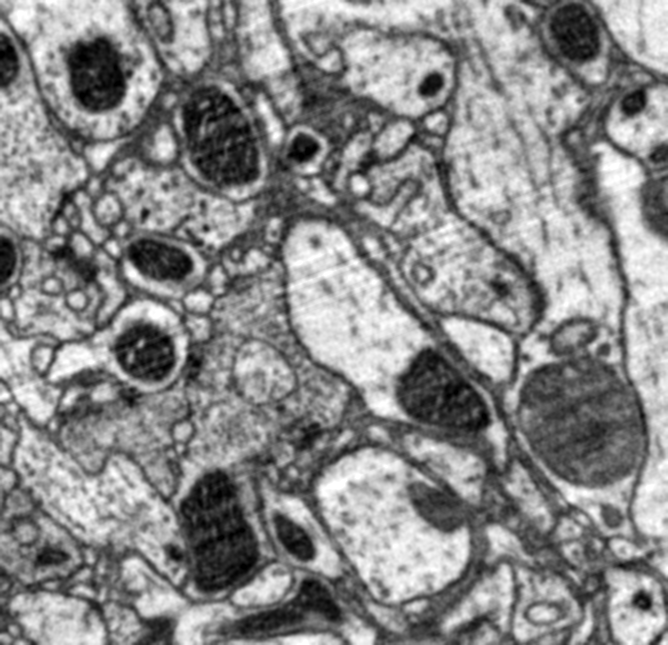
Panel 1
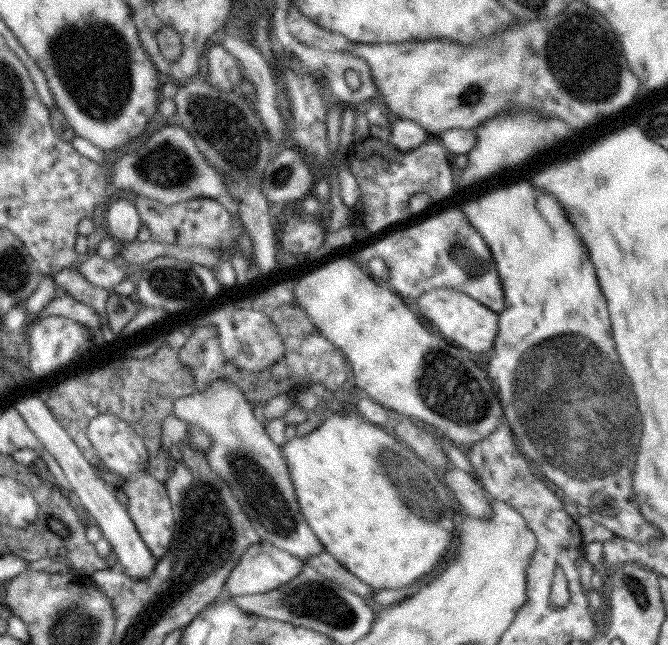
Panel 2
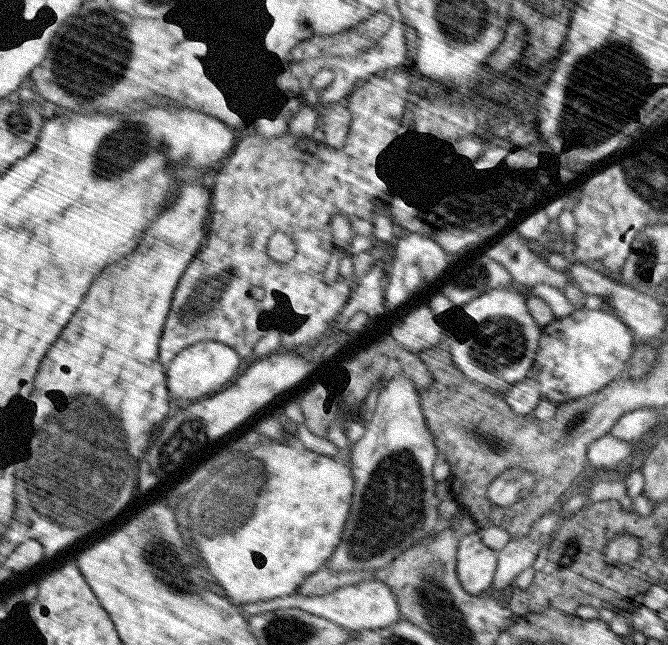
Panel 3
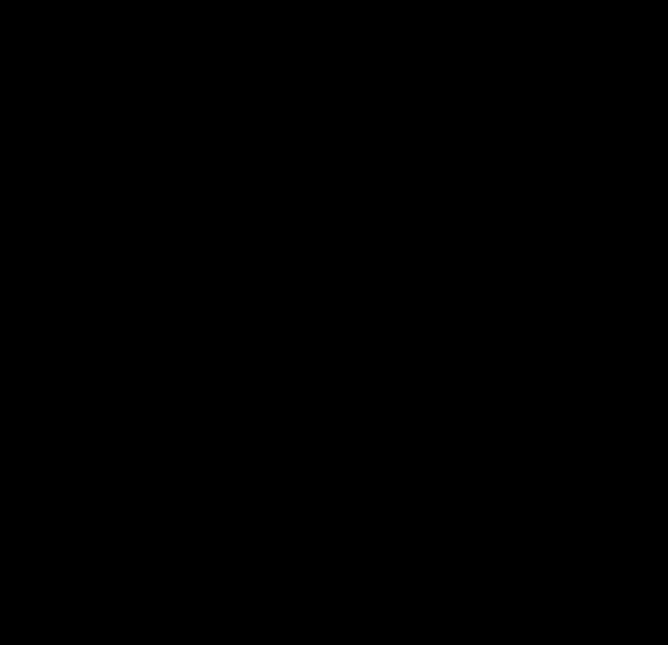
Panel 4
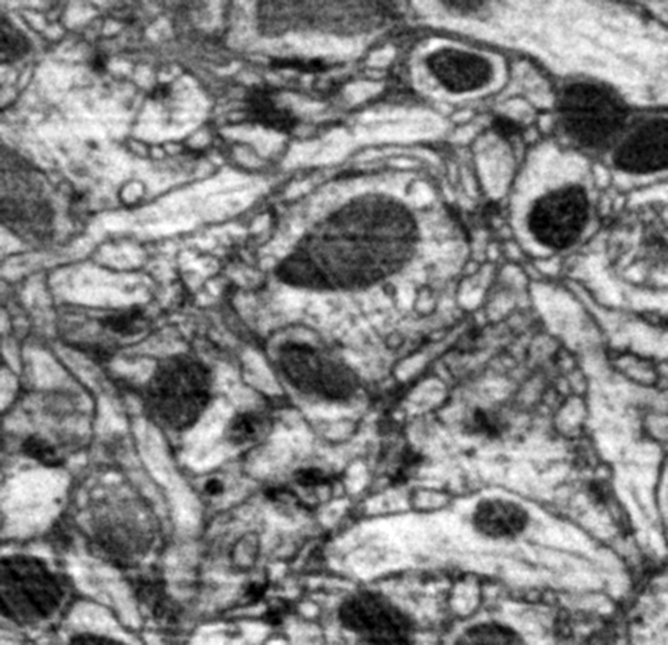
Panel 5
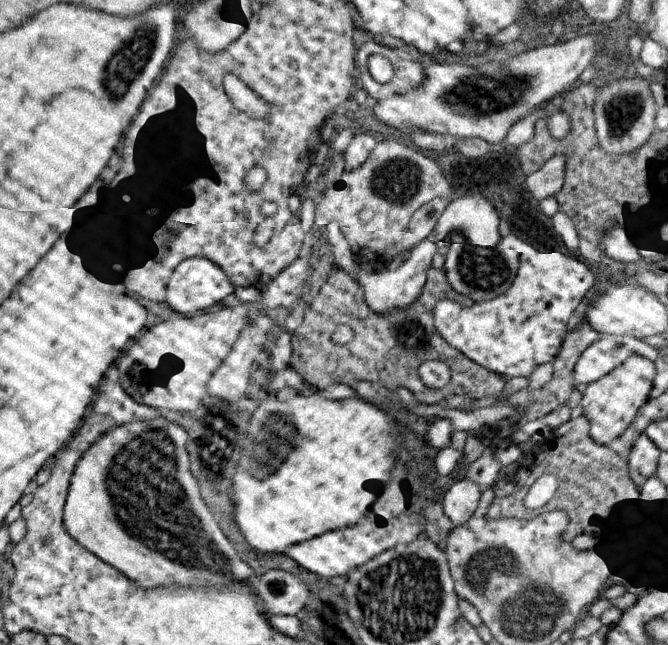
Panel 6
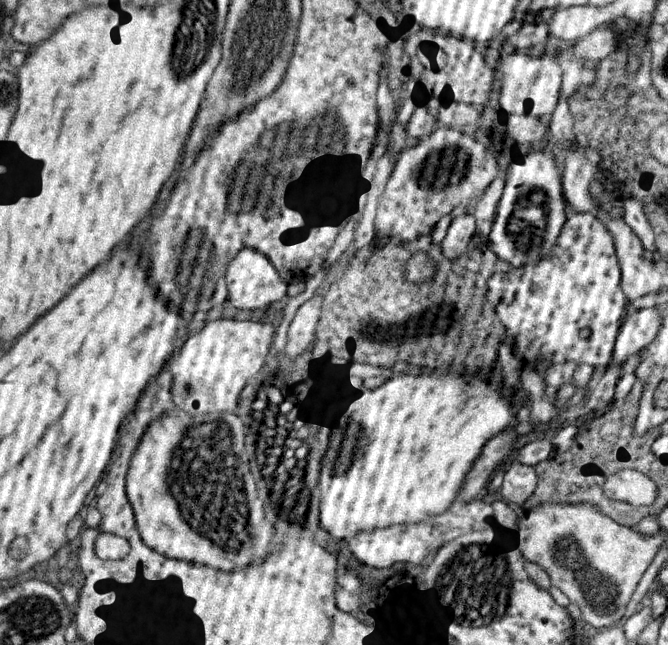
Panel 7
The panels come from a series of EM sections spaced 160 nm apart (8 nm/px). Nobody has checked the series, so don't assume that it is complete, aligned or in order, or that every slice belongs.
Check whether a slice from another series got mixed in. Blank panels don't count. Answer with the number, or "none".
5

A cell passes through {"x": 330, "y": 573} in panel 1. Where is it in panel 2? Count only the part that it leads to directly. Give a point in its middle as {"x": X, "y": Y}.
{"x": 242, "y": 454}

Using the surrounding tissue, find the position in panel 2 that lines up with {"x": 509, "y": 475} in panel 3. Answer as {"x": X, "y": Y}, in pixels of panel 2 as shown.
{"x": 119, "y": 427}

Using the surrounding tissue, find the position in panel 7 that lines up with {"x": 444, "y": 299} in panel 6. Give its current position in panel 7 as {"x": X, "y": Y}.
{"x": 491, "y": 281}

